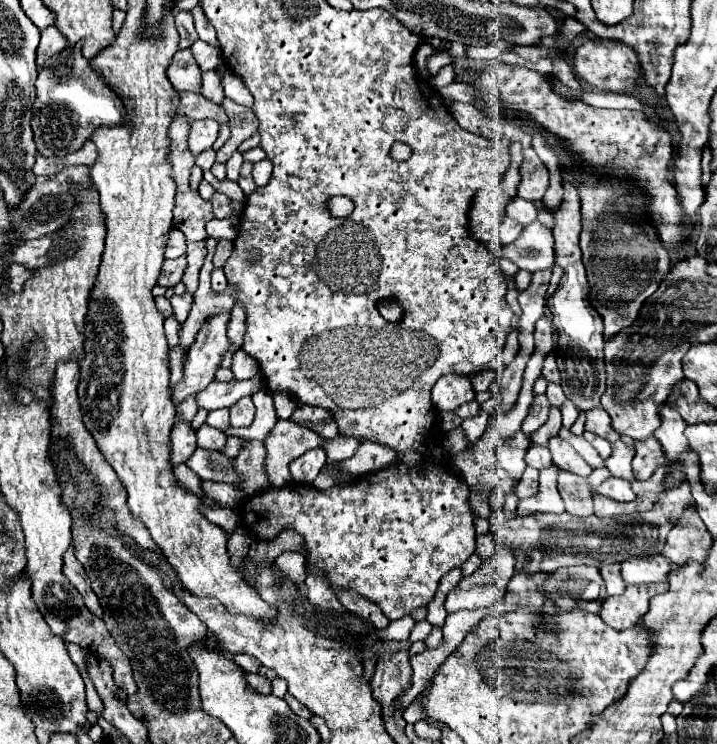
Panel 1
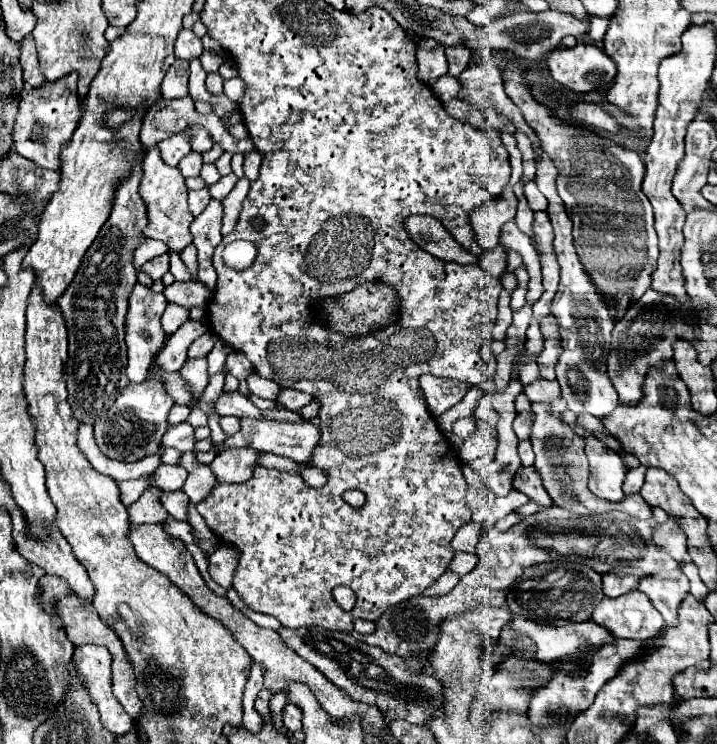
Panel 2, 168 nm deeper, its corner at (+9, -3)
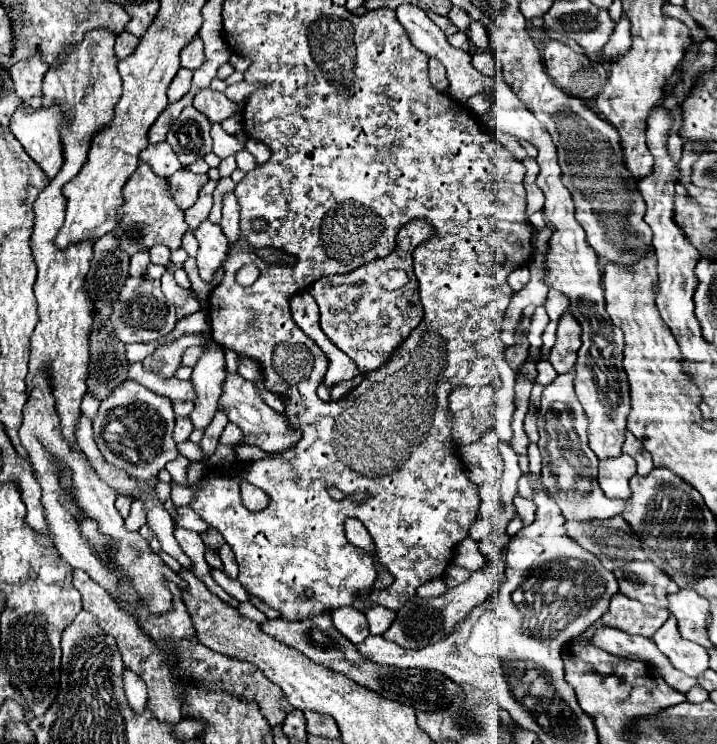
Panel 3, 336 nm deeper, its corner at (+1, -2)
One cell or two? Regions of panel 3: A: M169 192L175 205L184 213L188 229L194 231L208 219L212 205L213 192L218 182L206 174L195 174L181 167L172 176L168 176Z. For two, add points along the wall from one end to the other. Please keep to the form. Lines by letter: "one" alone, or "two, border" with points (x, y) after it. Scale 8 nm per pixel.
A: two, border (209, 178), (200, 188), (196, 200), (185, 213)

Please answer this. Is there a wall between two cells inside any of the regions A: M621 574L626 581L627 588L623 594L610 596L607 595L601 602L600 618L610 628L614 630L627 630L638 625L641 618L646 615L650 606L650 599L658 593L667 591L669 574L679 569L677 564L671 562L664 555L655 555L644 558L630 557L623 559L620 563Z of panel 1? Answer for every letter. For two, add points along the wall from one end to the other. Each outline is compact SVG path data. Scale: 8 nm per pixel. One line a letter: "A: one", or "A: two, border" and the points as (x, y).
A: two, border (665, 584), (646, 584), (627, 585)

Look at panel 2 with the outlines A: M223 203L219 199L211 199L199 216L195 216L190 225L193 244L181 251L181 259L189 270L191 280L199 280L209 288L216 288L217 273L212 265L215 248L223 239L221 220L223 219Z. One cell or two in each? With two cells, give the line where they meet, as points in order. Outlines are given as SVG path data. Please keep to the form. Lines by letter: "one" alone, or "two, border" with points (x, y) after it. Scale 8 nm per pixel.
A: two, border (191, 244), (195, 247), (197, 253), (198, 279)

